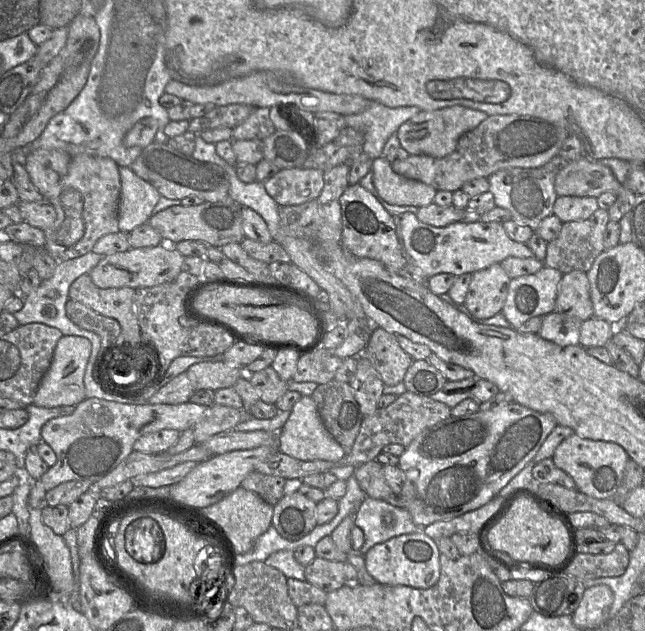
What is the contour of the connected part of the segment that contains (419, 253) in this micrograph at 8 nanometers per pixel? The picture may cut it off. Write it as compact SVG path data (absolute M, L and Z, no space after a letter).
M411 212L401 214L399 220L404 246L419 269L419 279L423 281L440 273L450 273L456 277L472 274L493 264L500 264L508 257L534 257L534 253L526 244L510 239L502 223L460 221L444 227L434 227L419 221Z

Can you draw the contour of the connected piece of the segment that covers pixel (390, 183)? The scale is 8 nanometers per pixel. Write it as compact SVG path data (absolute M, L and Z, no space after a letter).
M385 157L374 159L371 169L374 187L387 203L420 208L434 202L437 191L433 187L397 174Z

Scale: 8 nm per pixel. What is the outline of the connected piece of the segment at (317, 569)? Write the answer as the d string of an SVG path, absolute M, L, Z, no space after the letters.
M315 557L304 566L304 575L308 583L329 593L344 585L344 563Z

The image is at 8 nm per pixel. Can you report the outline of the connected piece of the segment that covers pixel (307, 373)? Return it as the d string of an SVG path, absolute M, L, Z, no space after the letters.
M323 347L299 357L297 369L292 380L298 383L327 383L334 379L336 371L342 363L342 358L331 354L329 350Z

